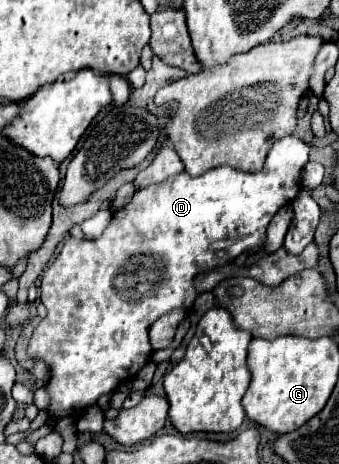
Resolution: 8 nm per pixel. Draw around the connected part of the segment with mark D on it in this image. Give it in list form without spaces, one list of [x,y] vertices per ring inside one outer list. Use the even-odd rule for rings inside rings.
[[[287,136],[271,146],[267,162],[259,172],[237,172],[231,166],[213,168],[197,178],[181,172],[161,184],[137,190],[131,202],[113,214],[97,240],[69,238],[63,244],[55,262],[41,276],[39,300],[47,308],[47,318],[35,328],[27,350],[31,358],[43,360],[51,368],[47,392],[51,396],[49,414],[53,418],[81,412],[95,404],[101,394],[113,392],[123,382],[133,380],[151,356],[147,336],[151,324],[171,310],[193,306],[197,298],[197,274],[221,268],[241,252],[249,250],[255,254],[263,250],[271,218],[285,204],[293,202],[301,190],[301,170],[307,164],[307,156],[309,146],[295,136]],[[217,240],[237,242],[227,250],[213,250],[213,242]]]

